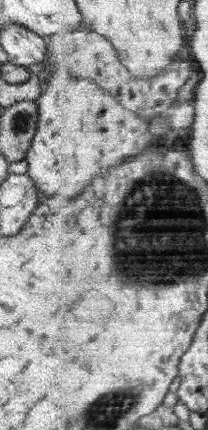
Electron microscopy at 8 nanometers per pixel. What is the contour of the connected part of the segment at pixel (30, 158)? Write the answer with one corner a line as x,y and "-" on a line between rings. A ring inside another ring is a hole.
53,72
46,79
46,86
42,91
35,91
32,98
38,111
37,128
24,159
27,161
26,175
35,181
39,202
49,196
80,196
91,179
103,175
109,167
139,155
151,141
153,128
149,125
149,119
125,109
91,78
72,78
69,72
66,76

